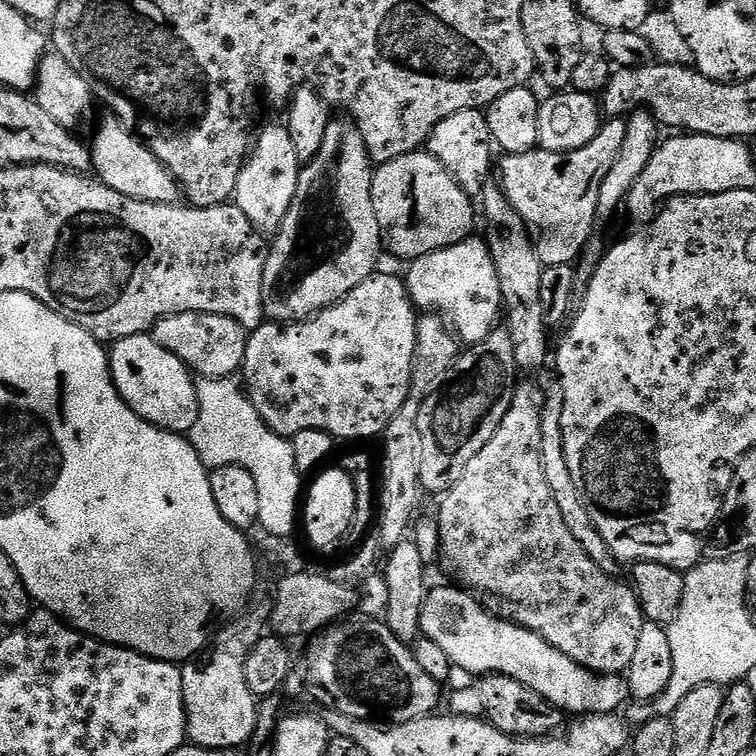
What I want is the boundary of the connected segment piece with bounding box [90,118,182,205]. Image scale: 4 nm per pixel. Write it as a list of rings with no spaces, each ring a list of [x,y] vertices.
[[[108,118],[100,133],[90,140],[92,166],[99,183],[118,190],[126,198],[151,204],[177,204],[182,200],[179,182],[170,175],[166,166],[145,146],[144,141],[133,136],[119,120]]]

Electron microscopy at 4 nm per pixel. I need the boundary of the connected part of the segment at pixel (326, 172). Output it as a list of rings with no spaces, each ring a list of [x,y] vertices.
[[[329,119],[326,138],[322,138],[318,154],[314,154],[314,158],[301,167],[294,202],[290,202],[290,210],[279,233],[271,241],[266,274],[262,278],[264,315],[269,321],[311,320],[313,316],[344,300],[350,290],[362,286],[362,282],[377,271],[380,248],[382,252],[382,233],[372,201],[374,165],[362,134],[347,119],[344,120]]]

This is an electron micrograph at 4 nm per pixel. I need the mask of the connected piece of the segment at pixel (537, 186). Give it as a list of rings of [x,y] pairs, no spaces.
[[[612,118],[601,127],[597,137],[589,145],[582,146],[573,152],[554,153],[533,150],[526,154],[505,155],[504,161],[498,164],[498,183],[504,189],[506,198],[518,210],[520,217],[534,233],[536,253],[540,263],[545,266],[562,266],[572,264],[581,259],[582,253],[593,239],[592,227],[598,221],[598,198],[602,190],[602,182],[606,182],[606,174],[614,166],[618,154],[622,150],[622,142],[626,139],[626,123],[623,119]]]

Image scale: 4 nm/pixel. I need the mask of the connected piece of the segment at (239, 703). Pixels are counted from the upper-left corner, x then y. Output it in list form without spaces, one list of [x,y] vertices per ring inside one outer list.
[[[265,603],[247,609],[242,615],[229,621],[228,626],[215,633],[208,648],[197,660],[187,661],[182,667],[183,704],[187,712],[187,739],[204,749],[241,749],[255,737],[257,726],[258,697],[249,690],[246,682],[246,664],[258,642],[267,635],[271,623],[271,607]]]

